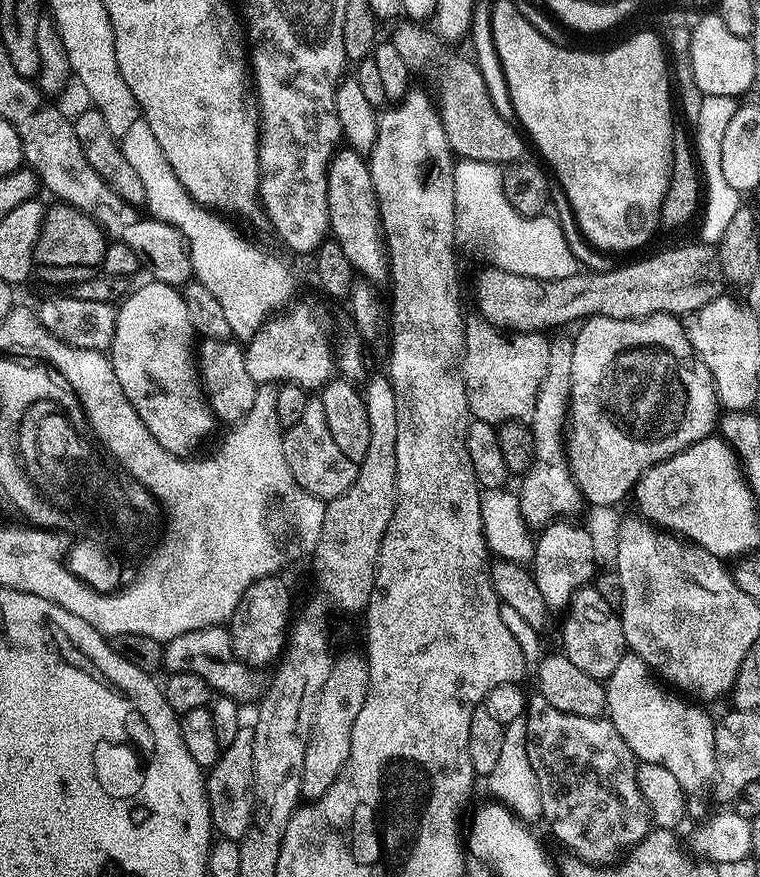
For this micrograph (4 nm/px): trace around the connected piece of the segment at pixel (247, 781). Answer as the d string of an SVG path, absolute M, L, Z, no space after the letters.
M242 726L234 734L234 742L222 749L216 765L206 772L208 805L212 827L225 840L243 840L252 825L252 812L256 809L254 790L254 727Z

